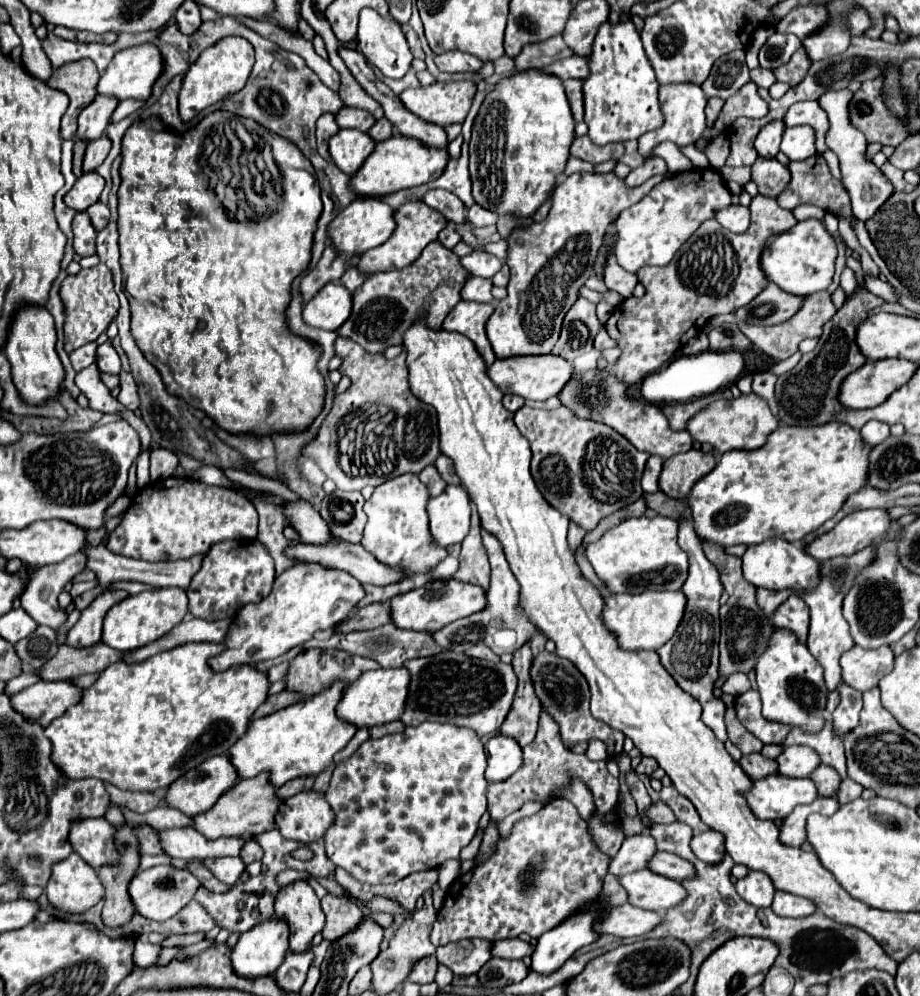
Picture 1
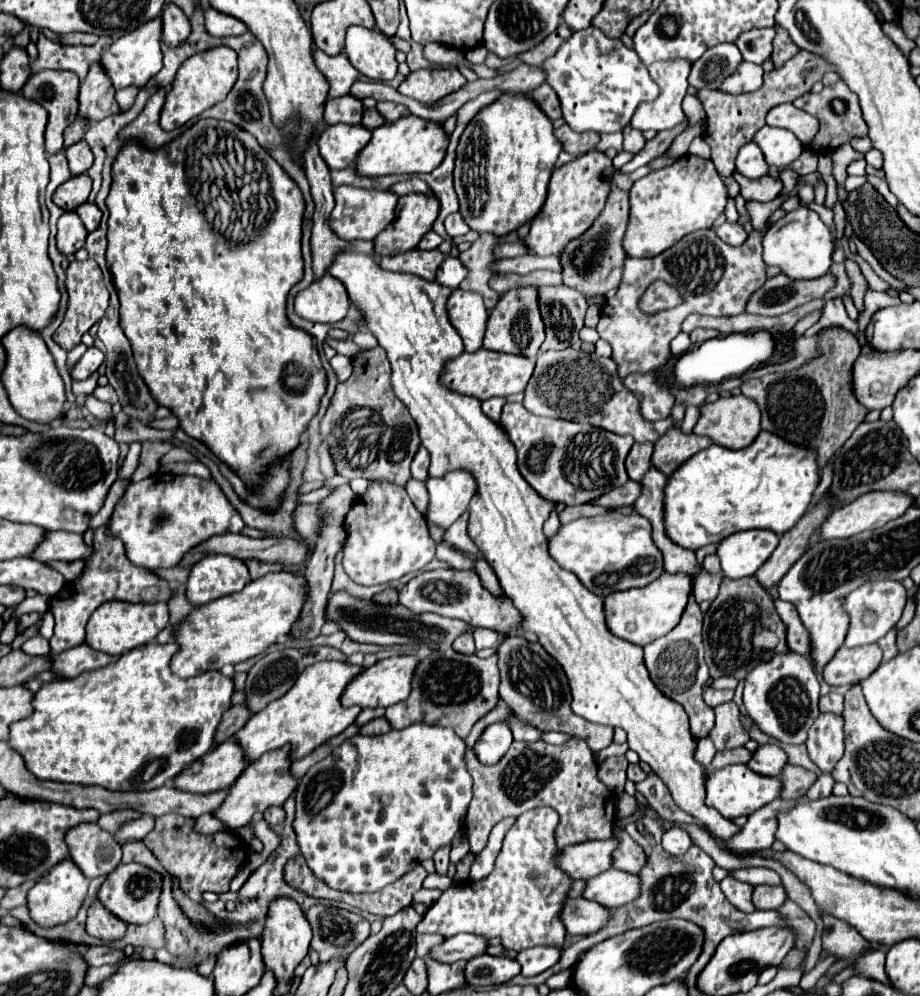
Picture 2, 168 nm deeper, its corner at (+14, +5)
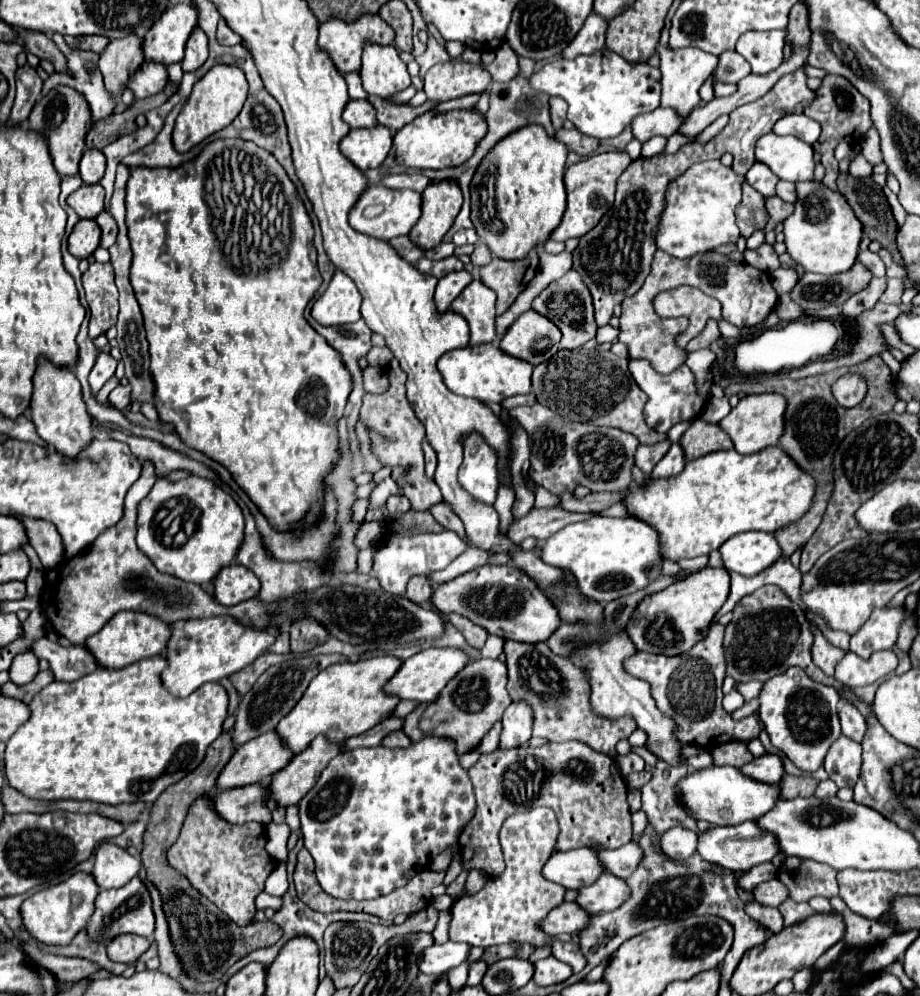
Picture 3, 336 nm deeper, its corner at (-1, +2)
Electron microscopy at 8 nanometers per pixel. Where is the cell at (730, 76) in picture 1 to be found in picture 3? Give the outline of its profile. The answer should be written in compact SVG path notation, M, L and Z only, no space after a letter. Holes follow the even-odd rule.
M728 50L718 56L718 66L712 78L724 82L740 82L748 74L750 74L750 64L734 50Z

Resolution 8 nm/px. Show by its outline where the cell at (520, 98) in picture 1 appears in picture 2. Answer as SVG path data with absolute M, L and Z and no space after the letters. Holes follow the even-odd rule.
M505 93L497 105L489 105L485 113L479 113L461 135L455 159L455 193L459 197L459 211L469 229L505 237L507 233L519 229L523 223L533 221L545 203L547 183L561 149L561 141L553 137L551 121L545 119L545 113L541 113L541 109L537 109L537 105L533 105L531 97L527 95L517 97Z

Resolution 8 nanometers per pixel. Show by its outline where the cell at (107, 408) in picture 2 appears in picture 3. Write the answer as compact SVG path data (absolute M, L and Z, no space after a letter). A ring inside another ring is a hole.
M100 352L100 354L98 354L96 364L94 364L94 368L92 368L90 376L88 376L92 394L98 394L98 390L104 386L104 382L114 376L116 364L118 364L118 362L116 362L108 352Z

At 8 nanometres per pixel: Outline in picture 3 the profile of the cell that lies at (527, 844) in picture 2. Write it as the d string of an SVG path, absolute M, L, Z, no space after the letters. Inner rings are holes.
M534 808L524 814L510 816L500 830L500 844L506 858L506 870L486 882L486 886L476 896L458 898L450 910L450 940L466 942L470 946L494 946L506 942L528 942L536 948L550 946L552 956L570 964L574 972L580 972L586 966L586 958L580 948L572 942L562 942L552 936L544 936L536 924L548 916L552 908L564 902L566 888L544 880L542 868L556 850L558 840L558 820L550 808Z

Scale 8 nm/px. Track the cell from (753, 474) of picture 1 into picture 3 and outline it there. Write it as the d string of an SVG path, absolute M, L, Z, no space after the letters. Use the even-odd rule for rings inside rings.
M768 446L752 456L742 456L736 450L722 450L686 462L686 468L670 480L650 480L644 488L630 488L626 492L626 508L632 516L652 524L660 534L660 550L664 558L696 558L718 550L728 538L740 532L762 530L776 532L800 520L812 506L816 494L816 480L804 472L782 448Z

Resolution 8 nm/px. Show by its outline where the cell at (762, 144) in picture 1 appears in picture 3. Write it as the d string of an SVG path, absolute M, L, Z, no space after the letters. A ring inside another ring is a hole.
M754 162L754 166L746 174L746 180L762 196L774 196L774 190L776 190L776 184L778 184L778 176L774 176L774 172L770 172L770 168L766 164Z

